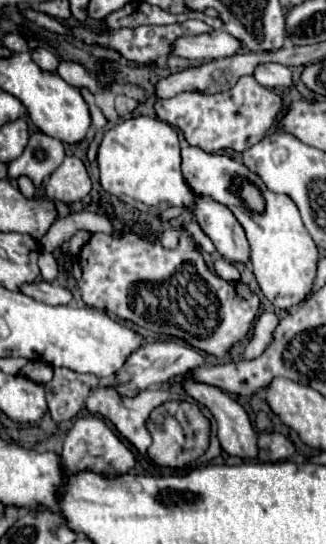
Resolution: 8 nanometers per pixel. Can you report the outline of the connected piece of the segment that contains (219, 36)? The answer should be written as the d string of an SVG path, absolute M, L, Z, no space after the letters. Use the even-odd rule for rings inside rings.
M219 29L199 37L179 37L175 41L173 53L187 59L223 59L235 55L239 49L241 41Z

